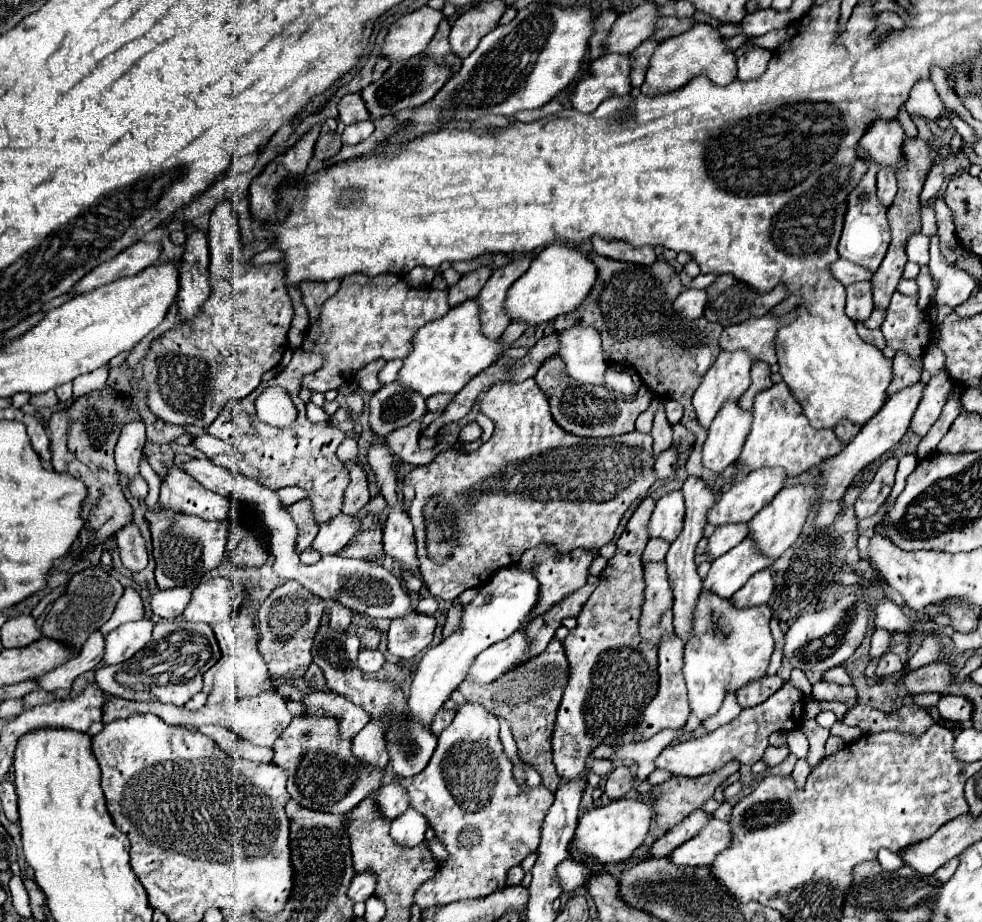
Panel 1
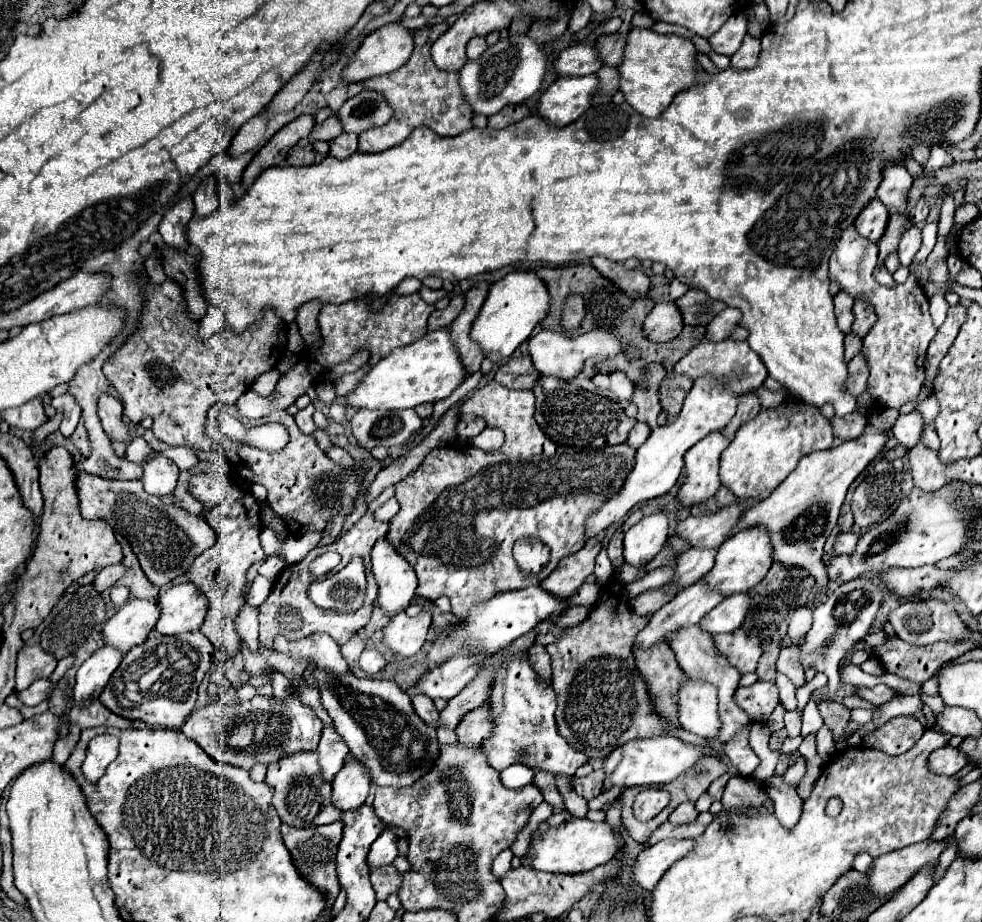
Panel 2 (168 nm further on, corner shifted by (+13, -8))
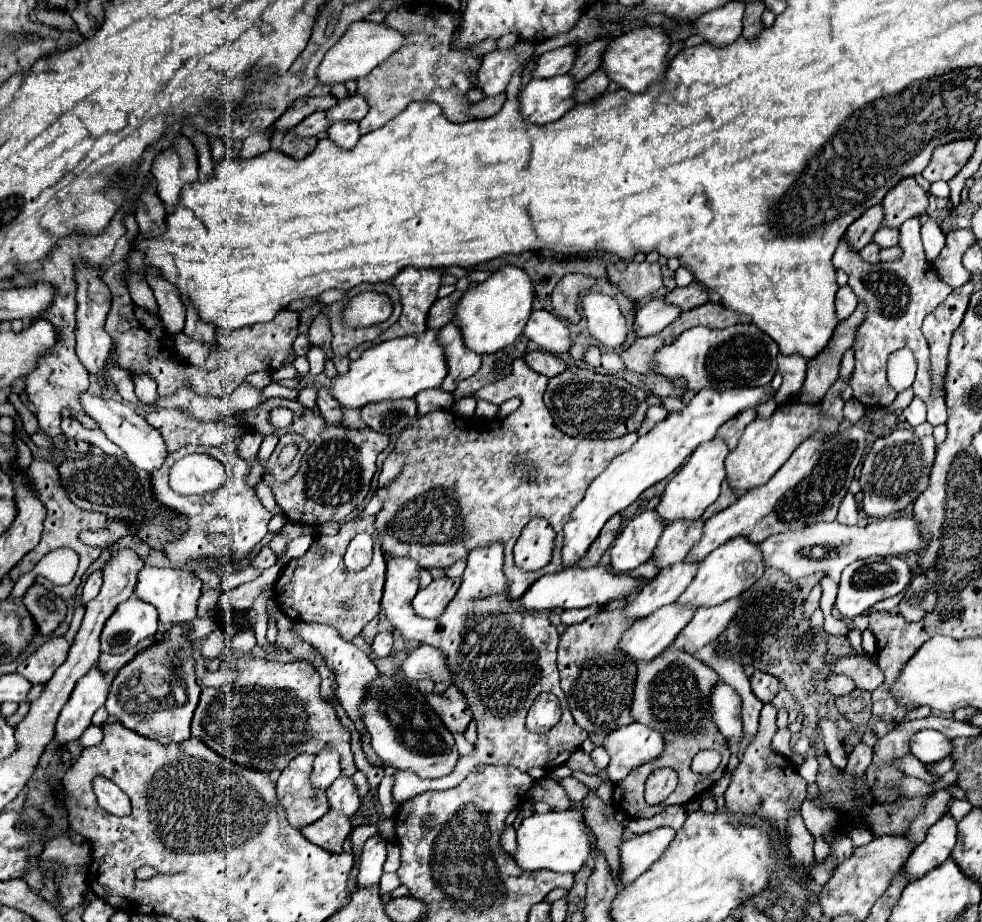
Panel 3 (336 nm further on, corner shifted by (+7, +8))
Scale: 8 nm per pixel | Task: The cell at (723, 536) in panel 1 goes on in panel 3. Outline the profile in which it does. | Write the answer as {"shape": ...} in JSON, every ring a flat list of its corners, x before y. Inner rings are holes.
{"shape":[[683,560,669,568,663,568,633,602,625,604,625,616,639,620,643,616,649,616,657,608,675,602,681,592,685,592,687,584,691,584,699,564,699,560]]}

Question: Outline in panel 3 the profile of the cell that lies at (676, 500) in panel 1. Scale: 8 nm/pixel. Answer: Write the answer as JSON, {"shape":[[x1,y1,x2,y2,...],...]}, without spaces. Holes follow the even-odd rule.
{"shape":[[643,510,629,520,611,550,613,568,617,572,627,572,647,562,657,548,663,530,665,524,657,510]]}

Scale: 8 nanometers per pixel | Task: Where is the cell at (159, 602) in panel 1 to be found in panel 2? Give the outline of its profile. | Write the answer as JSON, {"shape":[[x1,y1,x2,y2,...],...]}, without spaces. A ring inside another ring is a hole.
{"shape":[[131,600,105,622,103,642,117,648,125,656,131,648,147,640,157,620,159,608,153,600]]}

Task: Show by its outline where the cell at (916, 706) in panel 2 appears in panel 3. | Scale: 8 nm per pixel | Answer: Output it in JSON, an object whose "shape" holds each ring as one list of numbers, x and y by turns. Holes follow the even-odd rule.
{"shape":[[853,690,849,696,835,698,835,706,843,716,849,716,855,724,865,724,871,720,871,692,867,690]]}

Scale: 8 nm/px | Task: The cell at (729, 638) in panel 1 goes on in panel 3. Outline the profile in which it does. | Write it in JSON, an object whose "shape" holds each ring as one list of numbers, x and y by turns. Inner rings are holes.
{"shape":[[719,682,711,688,709,694,709,704,711,704,711,716,715,726,719,728,719,732,725,738,741,738,741,700,739,696,733,692,733,688,729,688,727,684]]}

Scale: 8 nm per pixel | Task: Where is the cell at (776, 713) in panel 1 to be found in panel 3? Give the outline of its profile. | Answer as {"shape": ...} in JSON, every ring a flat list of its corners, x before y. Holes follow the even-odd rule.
{"shape":[[635,722,619,728,617,732,611,732,605,738,603,746,611,756,611,762,607,766,607,778,611,782,619,782,633,768,659,758,665,750,665,740,657,730]]}

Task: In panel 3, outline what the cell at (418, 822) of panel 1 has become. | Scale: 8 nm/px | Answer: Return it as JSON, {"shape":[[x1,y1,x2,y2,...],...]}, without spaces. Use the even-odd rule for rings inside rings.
{"shape":[[383,834,371,836,361,854,361,864,359,864,359,876,357,876,357,886,373,886,379,884,379,878,383,874,383,864,385,864,385,854,387,854,387,840]]}

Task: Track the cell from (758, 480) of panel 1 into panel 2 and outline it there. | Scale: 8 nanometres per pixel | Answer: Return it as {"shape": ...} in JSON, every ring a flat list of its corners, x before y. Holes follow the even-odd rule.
{"shape":[[741,500,715,512,713,516,687,516,683,518,677,528,675,536,689,542,691,548,719,548,725,540,729,530,737,524,739,516,743,514]]}

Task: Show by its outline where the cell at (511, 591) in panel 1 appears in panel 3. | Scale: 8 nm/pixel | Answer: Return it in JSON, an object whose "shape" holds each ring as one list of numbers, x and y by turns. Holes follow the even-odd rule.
{"shape":[[601,566,593,568,563,568,555,574,545,574,533,582,525,594,519,598,521,612,549,612,553,608,585,608,591,604,607,604,613,600,625,600,631,590,635,590,645,580,635,580,629,574,613,574]]}

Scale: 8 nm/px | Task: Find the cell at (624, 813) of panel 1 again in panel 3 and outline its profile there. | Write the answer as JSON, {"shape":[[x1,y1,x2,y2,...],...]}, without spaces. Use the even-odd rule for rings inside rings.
{"shape":[[569,808,563,812,533,814,525,818,517,830,517,852,515,862,521,870,553,870,553,872,579,872,593,854,591,838,587,832,585,818,579,808]]}

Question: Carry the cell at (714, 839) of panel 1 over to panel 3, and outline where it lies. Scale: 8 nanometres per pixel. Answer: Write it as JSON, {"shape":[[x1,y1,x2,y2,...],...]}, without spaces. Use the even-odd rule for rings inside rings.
{"shape":[[657,828,649,834,635,836,631,840,625,840,619,848,621,852,621,882,629,884,641,872,647,872,653,862,661,858,661,854,667,850,675,836,673,828]]}

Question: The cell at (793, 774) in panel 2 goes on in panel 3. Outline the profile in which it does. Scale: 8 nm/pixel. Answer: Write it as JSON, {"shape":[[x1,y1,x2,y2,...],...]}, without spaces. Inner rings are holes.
{"shape":[[807,756,807,758,805,758,805,762,797,766,797,774,799,774,799,776,803,776,803,778,807,780,807,784,811,784,811,782,815,782,817,766,819,766,819,764,817,764,817,760,815,760,813,756]]}

